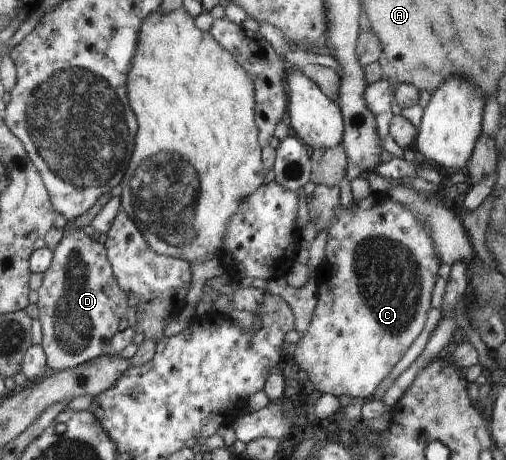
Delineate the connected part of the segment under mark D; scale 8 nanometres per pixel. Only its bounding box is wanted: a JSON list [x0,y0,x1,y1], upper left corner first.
[39,220,129,370]

